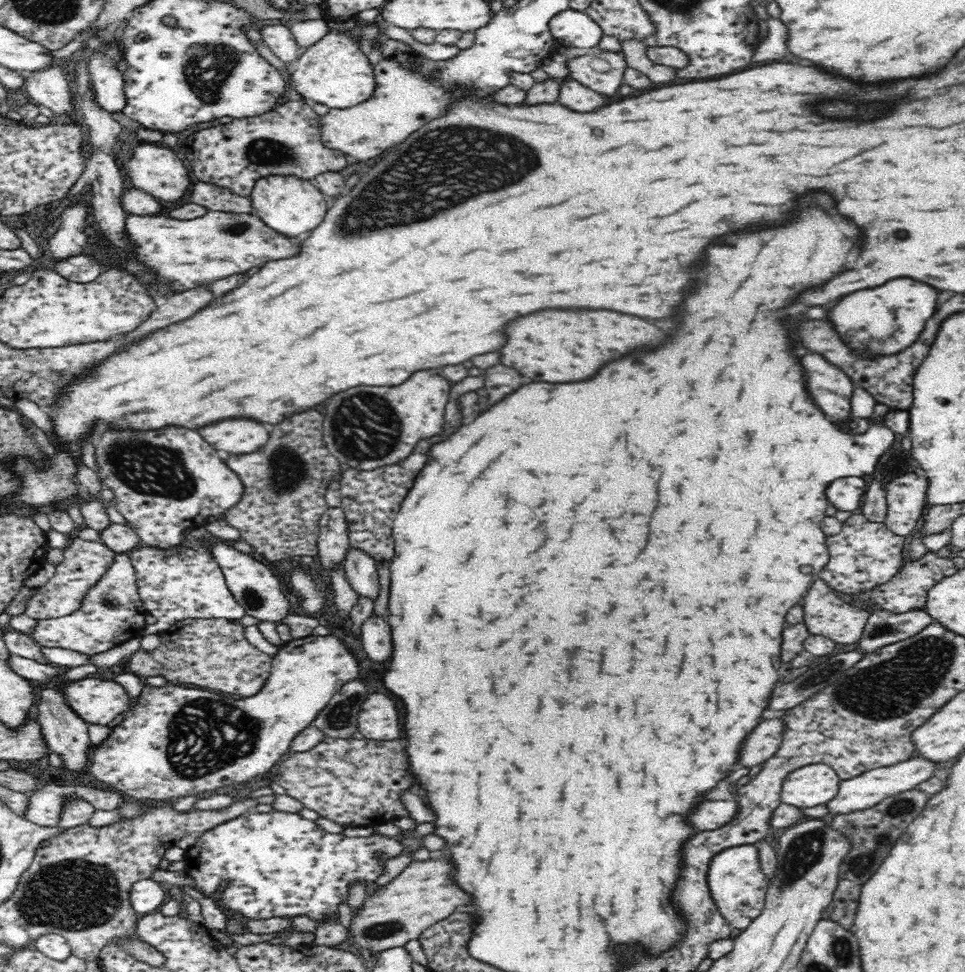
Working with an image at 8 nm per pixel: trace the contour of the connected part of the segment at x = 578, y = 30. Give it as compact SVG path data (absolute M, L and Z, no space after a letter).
M568 9L552 16L548 22L550 32L558 40L558 45L574 48L592 48L602 40L602 28L583 11Z

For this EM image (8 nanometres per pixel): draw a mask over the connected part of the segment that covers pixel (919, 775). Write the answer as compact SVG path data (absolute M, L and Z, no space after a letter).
M913 756L910 760L904 760L892 766L873 768L863 772L860 776L854 776L850 780L839 782L839 791L836 796L825 805L828 807L828 815L848 814L873 808L882 800L916 788L921 782L930 777L938 776L936 772L939 762L929 762L921 756Z

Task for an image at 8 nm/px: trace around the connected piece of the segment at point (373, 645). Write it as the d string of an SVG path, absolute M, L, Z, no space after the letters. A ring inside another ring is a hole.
M372 614L361 626L361 642L372 662L384 664L392 654L392 634L386 617Z

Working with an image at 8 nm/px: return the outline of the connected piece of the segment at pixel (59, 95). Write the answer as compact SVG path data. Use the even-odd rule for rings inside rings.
M52 64L44 70L20 71L20 75L26 79L22 91L28 94L31 102L42 104L56 114L74 114L74 94L60 67Z

